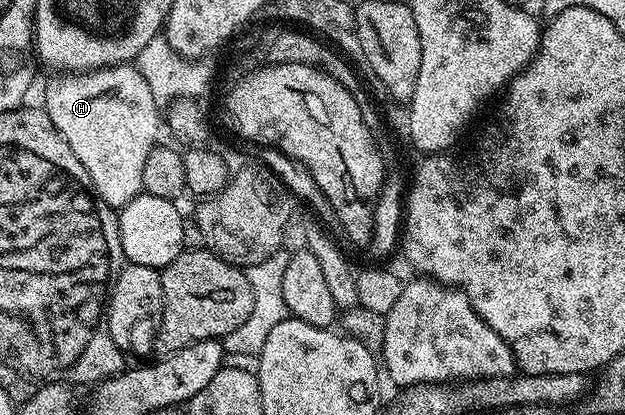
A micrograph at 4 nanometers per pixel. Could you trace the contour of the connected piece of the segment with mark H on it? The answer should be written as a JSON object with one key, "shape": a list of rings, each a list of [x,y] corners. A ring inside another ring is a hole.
{"shape":[[[135,65],[104,66],[100,70],[56,76],[44,90],[42,106],[47,110],[54,128],[63,136],[66,144],[70,144],[70,152],[74,152],[82,168],[86,168],[91,189],[103,205],[119,208],[142,193],[146,158],[158,145],[156,137],[160,134],[160,128],[162,132],[162,110],[156,106],[149,85]]]}

